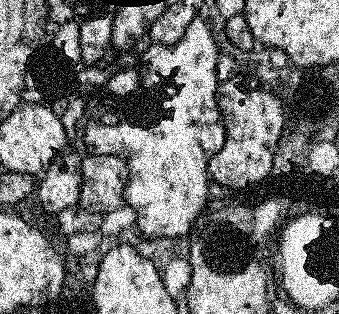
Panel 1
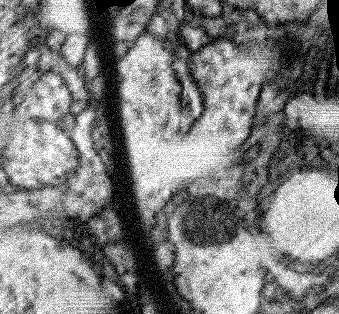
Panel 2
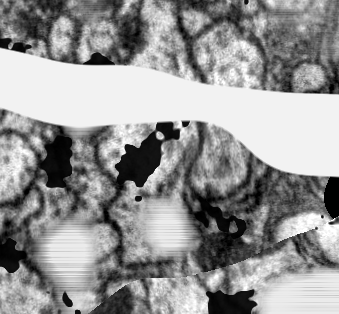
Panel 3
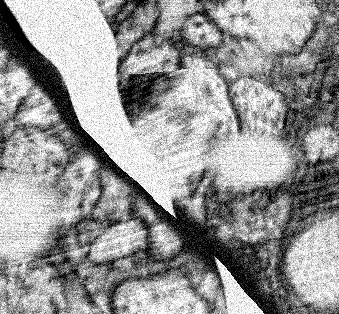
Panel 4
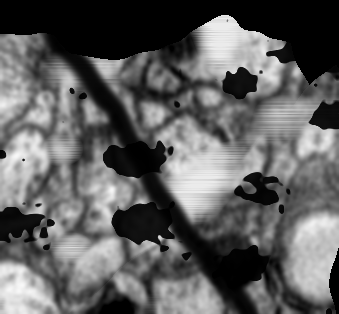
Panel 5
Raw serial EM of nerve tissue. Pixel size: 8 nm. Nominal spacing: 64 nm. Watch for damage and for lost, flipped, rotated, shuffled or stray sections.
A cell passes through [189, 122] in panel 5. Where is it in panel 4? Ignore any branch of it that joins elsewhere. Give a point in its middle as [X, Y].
[263, 115]

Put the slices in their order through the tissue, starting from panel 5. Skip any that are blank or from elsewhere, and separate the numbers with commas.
5, 3, 4, 2, 1

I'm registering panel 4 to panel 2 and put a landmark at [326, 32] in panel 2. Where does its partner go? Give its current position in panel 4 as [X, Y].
[318, 59]

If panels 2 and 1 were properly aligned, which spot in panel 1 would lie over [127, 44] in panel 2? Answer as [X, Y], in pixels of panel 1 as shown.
[179, 32]

